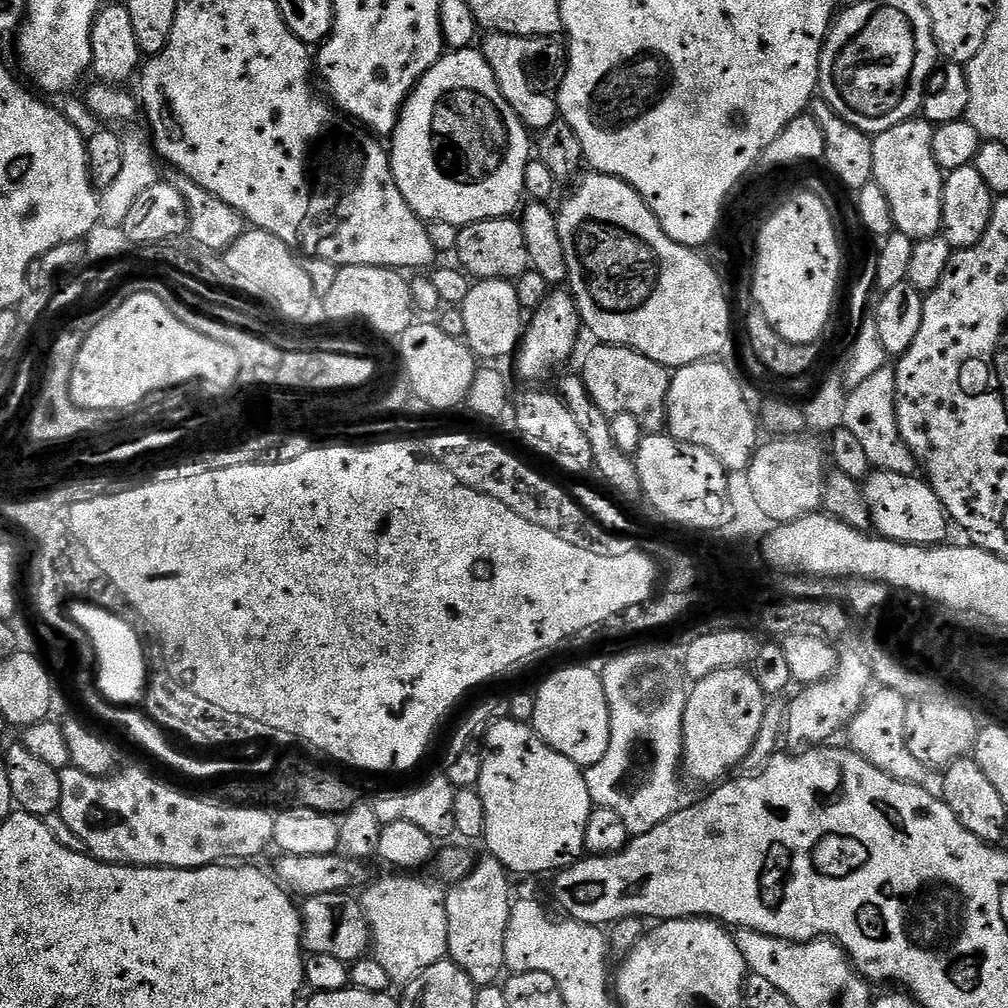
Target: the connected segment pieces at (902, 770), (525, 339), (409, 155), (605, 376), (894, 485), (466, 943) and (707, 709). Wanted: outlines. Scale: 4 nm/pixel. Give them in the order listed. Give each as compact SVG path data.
M877 687L868 696L867 702L860 709L846 729L853 752L857 752L866 762L878 766L890 778L898 778L902 782L917 784L922 790L938 797L944 795L944 782L939 771L933 770L927 764L918 762L914 754L910 754L910 746L906 746L905 724L906 706L908 700L896 690Z
M549 291L542 306L538 306L531 313L524 329L518 355L515 357L516 368L520 371L521 378L528 380L524 382L544 382L540 380L546 379L559 364L566 363L580 340L580 332L582 333L580 312L576 309L576 300L571 291Z
M475 47L458 48L440 57L439 62L421 78L416 84L416 89L410 93L408 100L404 103L404 109L400 111L400 120L396 124L396 130L390 137L392 173L396 179L398 190L402 190L402 198L406 198L410 210L414 210L417 216L425 222L437 220L438 222L450 222L457 226L463 226L479 220L498 218L499 216L511 217L521 207L526 196L524 191L526 166L534 152L533 141L531 139L528 141L528 139L530 139L528 129L524 127L523 122L518 118L518 114L514 114L514 110L510 110L510 102L506 102L506 98L502 98L502 90L498 90L494 70L490 70L484 55Z
M597 343L596 348L588 352L584 360L582 375L590 398L609 417L618 414L637 416L645 425L663 425L668 411L668 391L672 377L663 364L646 358L646 354L636 352L633 348L624 348L620 344Z
M873 470L864 477L862 487L872 519L872 528L885 540L921 546L940 546L949 539L948 513L945 512L938 494L934 494L934 490L928 485L927 479L919 475L907 476Z
M485 858L481 864L479 861L467 876L455 881L444 897L448 915L447 959L453 960L459 968L466 970L466 974L470 974L470 978L478 986L495 985L506 972L506 926L510 922L514 899L512 884L508 879L508 869L496 860Z
M747 667L718 670L691 687L684 711L682 768L690 779L712 786L723 781L731 768L751 757L762 726L766 695Z

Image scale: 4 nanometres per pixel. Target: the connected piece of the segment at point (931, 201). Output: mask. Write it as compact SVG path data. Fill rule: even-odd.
M913 118L894 126L890 130L879 133L873 139L875 184L881 187L886 201L889 202L893 214L895 231L906 234L913 242L925 240L941 231L942 222L942 190L944 189L945 173L940 171L938 162L934 162L932 153L932 134L934 128L923 118Z

